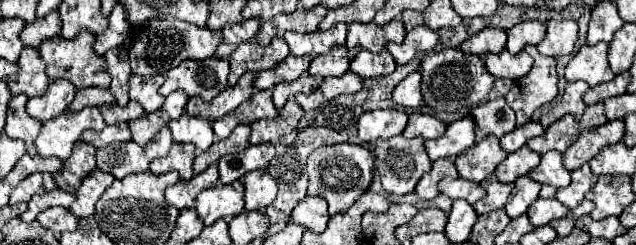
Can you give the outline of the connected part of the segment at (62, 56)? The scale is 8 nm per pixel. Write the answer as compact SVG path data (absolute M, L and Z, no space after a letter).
M81 32L77 38L73 40L65 40L65 38L49 38L47 42L43 42L43 46L39 46L39 54L47 66L47 76L51 80L57 78L65 78L69 80L75 88L87 88L87 86L99 86L99 88L109 88L111 84L111 76L107 74L107 66L105 66L105 58L95 54L93 50L95 44L95 36L91 32Z

